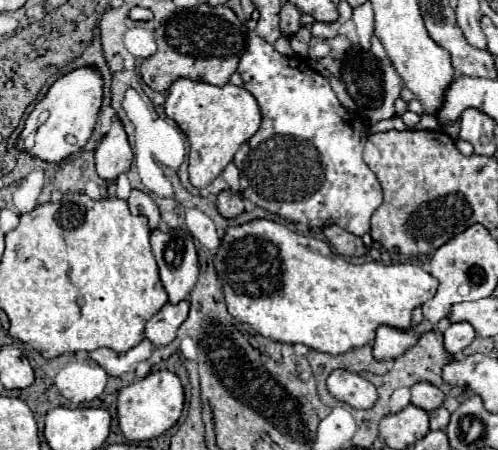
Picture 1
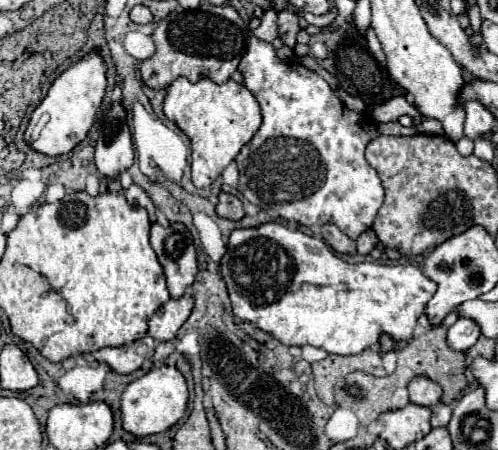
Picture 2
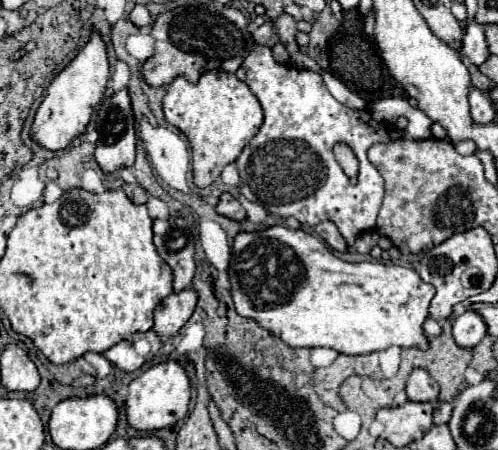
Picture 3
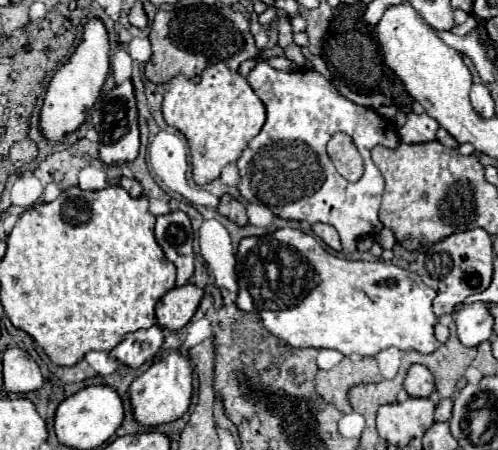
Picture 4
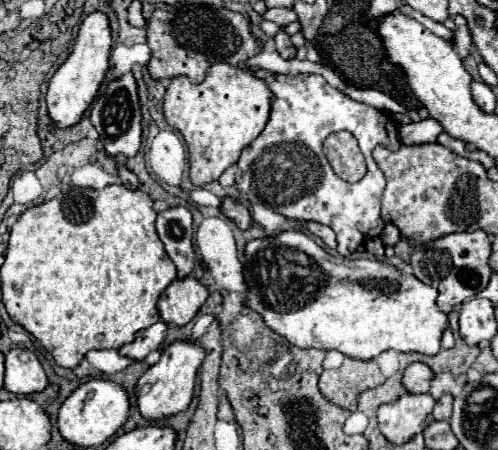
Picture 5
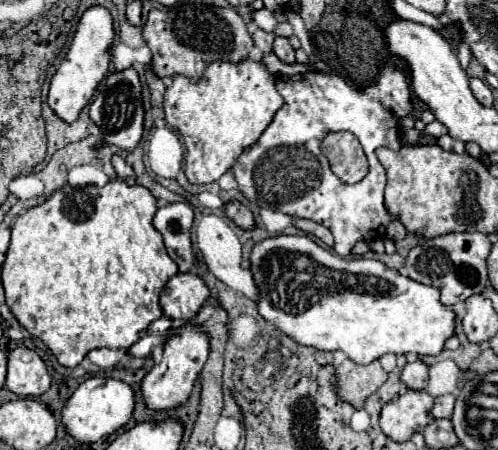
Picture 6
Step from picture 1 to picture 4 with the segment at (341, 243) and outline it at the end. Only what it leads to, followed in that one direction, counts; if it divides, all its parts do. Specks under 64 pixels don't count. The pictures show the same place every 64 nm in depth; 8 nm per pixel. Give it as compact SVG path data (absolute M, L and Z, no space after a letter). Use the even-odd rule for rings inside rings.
M314 224L312 230L314 230L314 234L320 236L320 238L322 238L322 240L332 248L332 250L336 250L336 252L342 250L340 236L338 236L338 232L336 232L334 226L330 226L330 224Z

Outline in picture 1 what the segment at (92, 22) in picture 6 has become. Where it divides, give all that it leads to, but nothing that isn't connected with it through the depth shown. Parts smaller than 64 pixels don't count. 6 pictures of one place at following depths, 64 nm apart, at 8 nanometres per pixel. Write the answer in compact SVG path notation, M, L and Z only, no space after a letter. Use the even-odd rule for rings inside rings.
M76 68L56 80L46 96L34 106L26 118L24 130L16 138L16 148L44 162L62 162L70 154L80 152L92 136L98 110L102 104L102 76L94 68Z

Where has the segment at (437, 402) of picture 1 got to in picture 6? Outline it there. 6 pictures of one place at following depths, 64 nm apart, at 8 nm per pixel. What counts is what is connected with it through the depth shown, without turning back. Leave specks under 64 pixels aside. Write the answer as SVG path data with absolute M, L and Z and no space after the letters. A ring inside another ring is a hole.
M420 360L408 362L402 370L402 382L410 388L410 390L426 390L428 384L428 366Z

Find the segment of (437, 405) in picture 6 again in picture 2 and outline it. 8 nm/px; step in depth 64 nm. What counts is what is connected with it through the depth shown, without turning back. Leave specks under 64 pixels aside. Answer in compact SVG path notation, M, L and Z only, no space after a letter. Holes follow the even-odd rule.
M436 404L432 406L432 418L430 418L430 424L432 428L440 428L440 426L446 426L450 422L450 414L452 414L452 408L446 406L446 404Z

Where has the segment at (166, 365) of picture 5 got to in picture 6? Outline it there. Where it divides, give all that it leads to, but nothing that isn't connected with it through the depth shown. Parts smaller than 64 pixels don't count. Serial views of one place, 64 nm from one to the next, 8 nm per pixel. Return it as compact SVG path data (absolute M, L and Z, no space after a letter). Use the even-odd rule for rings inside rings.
M184 324L178 336L166 340L162 362L150 368L148 374L142 378L142 398L146 408L154 412L162 412L162 410L184 406L190 398L198 372L202 370L206 360L208 360L208 334L192 324Z

